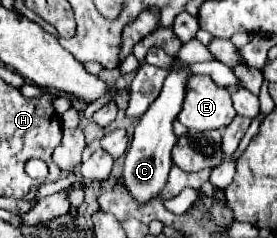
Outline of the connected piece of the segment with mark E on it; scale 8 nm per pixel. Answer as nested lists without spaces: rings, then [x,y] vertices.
[[[190,76],[186,82],[184,106],[178,120],[190,130],[224,128],[236,116],[230,92],[218,88],[210,76]]]

